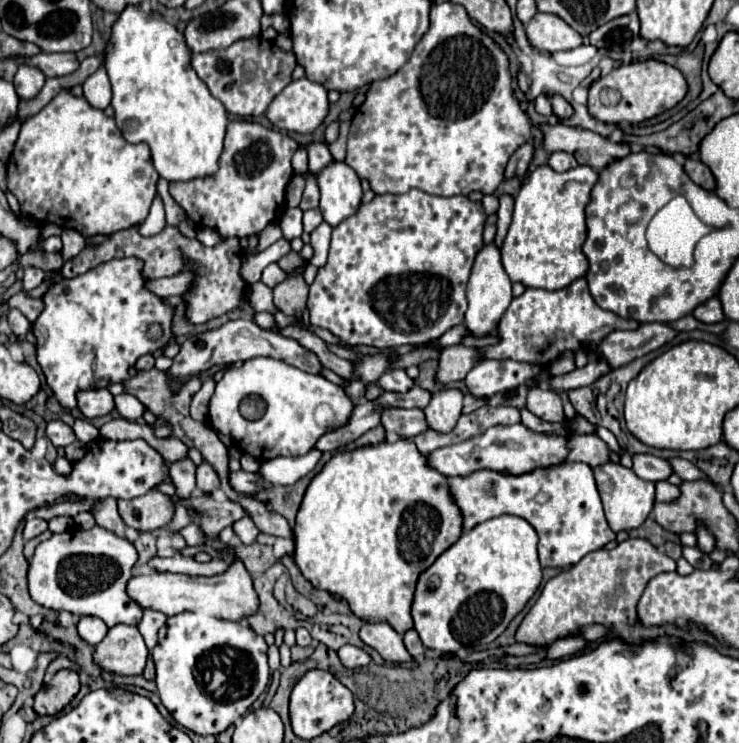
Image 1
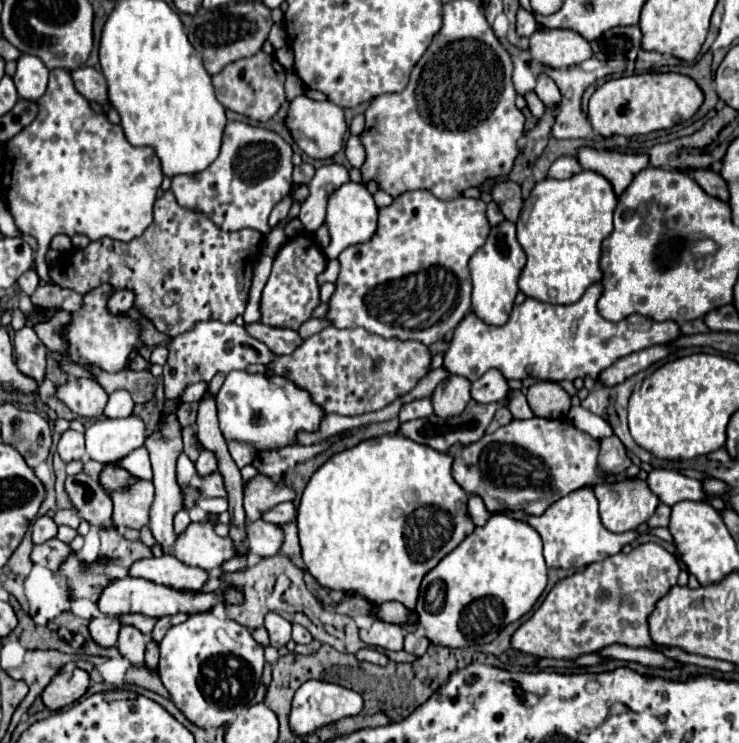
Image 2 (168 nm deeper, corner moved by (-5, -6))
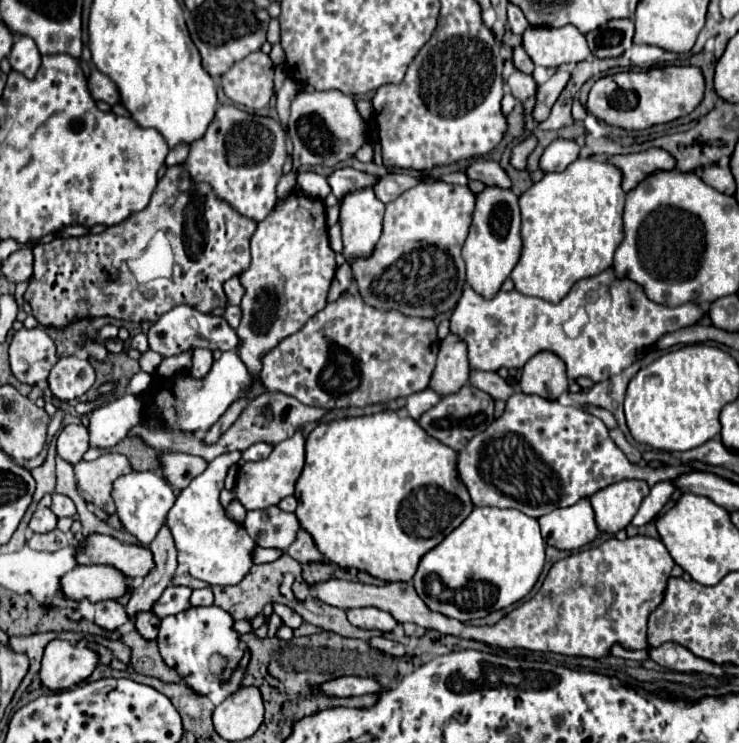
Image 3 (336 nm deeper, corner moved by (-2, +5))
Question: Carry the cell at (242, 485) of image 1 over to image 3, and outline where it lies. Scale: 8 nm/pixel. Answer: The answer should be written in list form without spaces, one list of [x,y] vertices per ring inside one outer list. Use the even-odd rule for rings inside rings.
[[[187,453],[161,455],[161,463],[163,463],[161,473],[165,481],[177,489],[185,489],[191,483],[191,479],[201,475],[209,465],[203,457],[187,455]]]

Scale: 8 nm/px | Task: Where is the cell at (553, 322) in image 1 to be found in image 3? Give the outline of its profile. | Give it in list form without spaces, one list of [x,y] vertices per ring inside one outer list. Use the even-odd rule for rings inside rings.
[[[605,269],[599,275],[577,281],[573,289],[559,303],[549,303],[539,297],[527,297],[519,293],[517,289],[499,291],[493,299],[485,299],[477,295],[471,287],[465,287],[451,315],[449,329],[463,343],[467,343],[469,365],[473,371],[499,371],[501,367],[521,369],[537,353],[551,351],[557,357],[561,357],[563,363],[567,365],[569,379],[577,379],[583,375],[597,383],[621,373],[625,367],[629,367],[633,361],[639,359],[639,351],[643,347],[653,345],[661,335],[695,325],[701,319],[701,315],[703,315],[703,309],[695,303],[685,303],[681,307],[657,305],[645,297],[643,289],[637,283],[629,279],[615,279],[613,269]]]

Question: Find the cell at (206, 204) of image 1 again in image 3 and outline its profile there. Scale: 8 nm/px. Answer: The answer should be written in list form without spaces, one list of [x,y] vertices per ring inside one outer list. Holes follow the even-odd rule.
[[[221,105],[205,137],[191,145],[183,169],[191,181],[209,183],[215,197],[229,203],[241,215],[263,221],[275,207],[275,187],[283,175],[285,159],[285,131],[279,121],[245,113],[235,105]]]

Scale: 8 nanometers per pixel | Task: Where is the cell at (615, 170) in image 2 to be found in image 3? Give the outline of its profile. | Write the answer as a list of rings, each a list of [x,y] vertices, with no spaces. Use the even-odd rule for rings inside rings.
[[[651,147],[641,153],[631,153],[631,155],[611,155],[609,163],[615,165],[623,173],[623,191],[631,191],[641,179],[645,179],[649,173],[657,169],[675,169],[673,157],[665,153],[663,149]]]

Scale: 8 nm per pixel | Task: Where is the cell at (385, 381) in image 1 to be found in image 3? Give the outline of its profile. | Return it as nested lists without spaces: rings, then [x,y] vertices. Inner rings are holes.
[[[425,389],[425,391],[419,391],[419,393],[413,393],[407,397],[405,401],[405,411],[409,417],[417,419],[421,417],[421,413],[425,413],[425,409],[431,409],[433,405],[437,405],[441,397],[437,393],[433,393],[431,389]]]

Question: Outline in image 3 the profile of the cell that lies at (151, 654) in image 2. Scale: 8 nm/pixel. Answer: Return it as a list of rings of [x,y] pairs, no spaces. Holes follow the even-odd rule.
[[[145,611],[145,613],[139,613],[137,619],[135,619],[135,627],[139,631],[139,635],[147,641],[155,641],[157,639],[157,631],[159,631],[159,619],[153,617],[153,613]]]

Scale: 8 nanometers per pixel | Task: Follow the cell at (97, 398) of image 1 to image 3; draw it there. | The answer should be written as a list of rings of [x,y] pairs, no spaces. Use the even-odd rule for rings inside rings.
[[[61,357],[47,381],[57,399],[73,401],[91,389],[95,383],[95,369],[85,357]]]

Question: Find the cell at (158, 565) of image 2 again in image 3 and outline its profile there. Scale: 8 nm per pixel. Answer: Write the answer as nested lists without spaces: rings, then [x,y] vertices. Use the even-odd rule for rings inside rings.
[[[107,535],[87,537],[85,553],[79,555],[79,563],[111,565],[111,567],[123,571],[131,579],[143,579],[155,567],[153,553],[149,547],[119,543],[117,539],[107,537]]]

